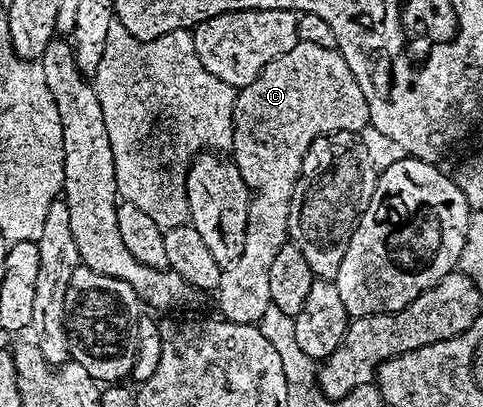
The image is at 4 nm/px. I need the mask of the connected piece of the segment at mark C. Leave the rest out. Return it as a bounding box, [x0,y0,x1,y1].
[215,41,369,324]

